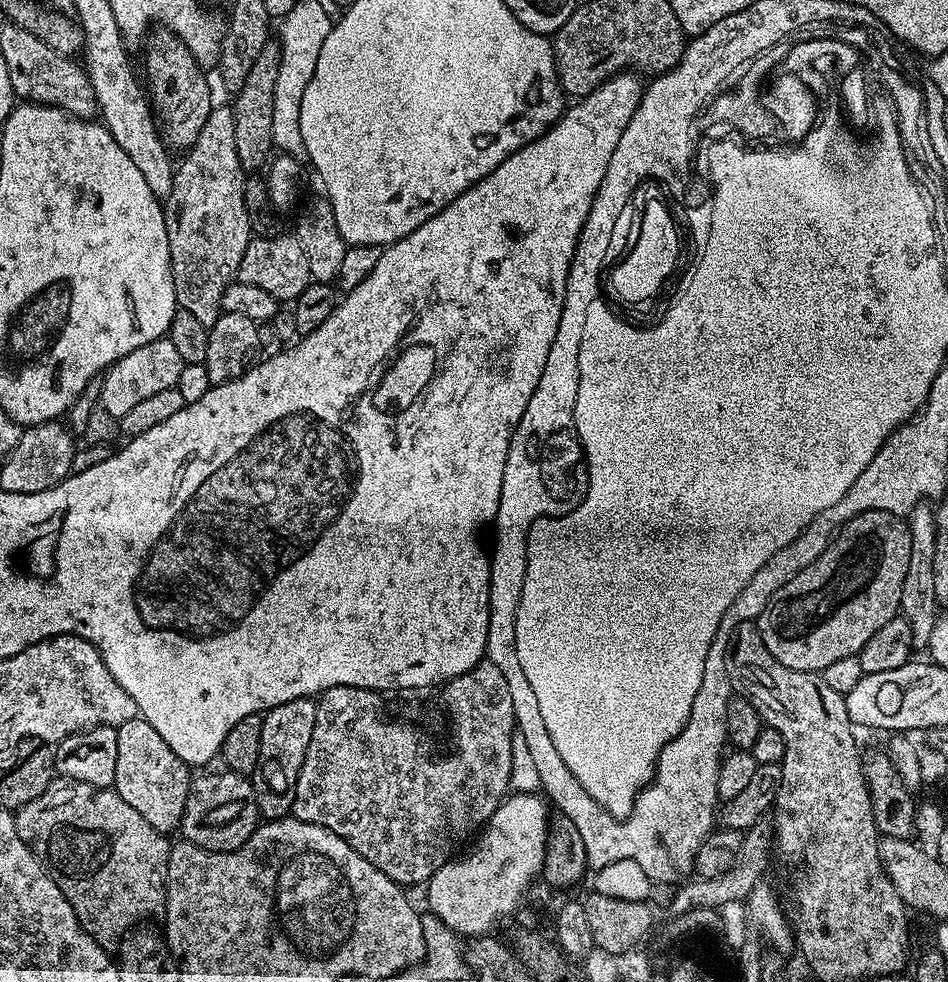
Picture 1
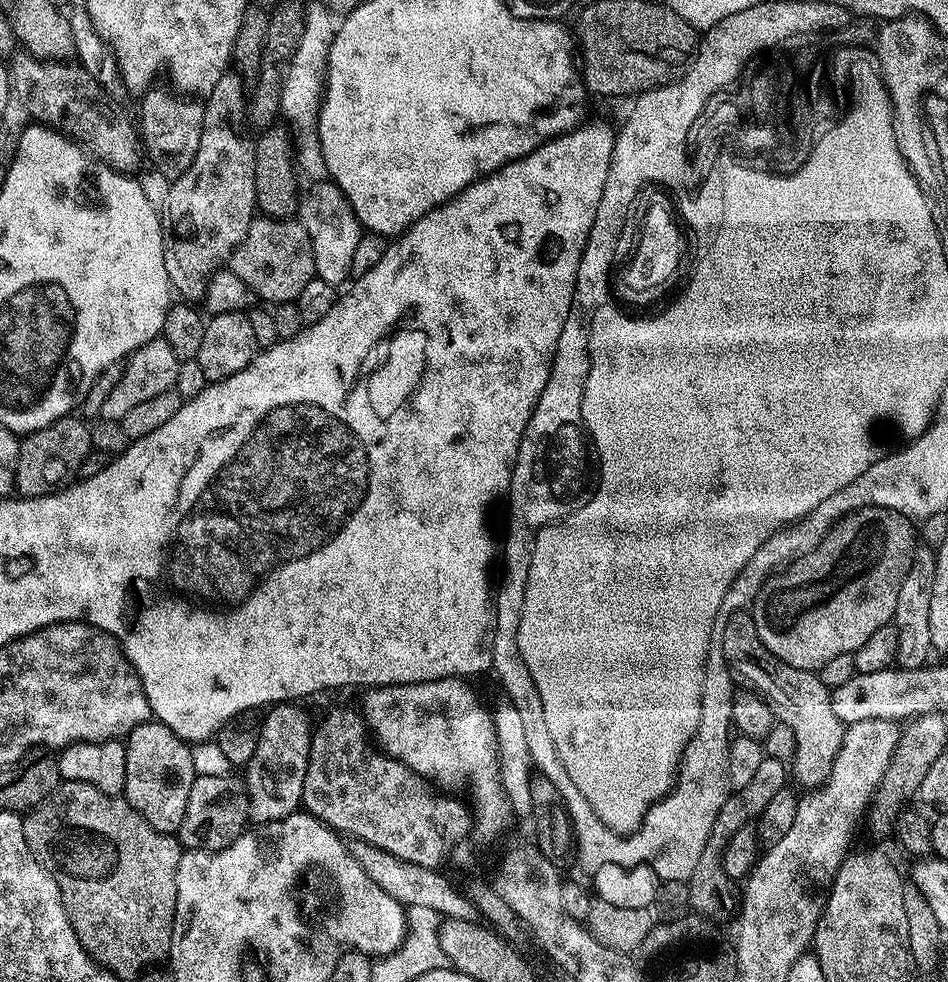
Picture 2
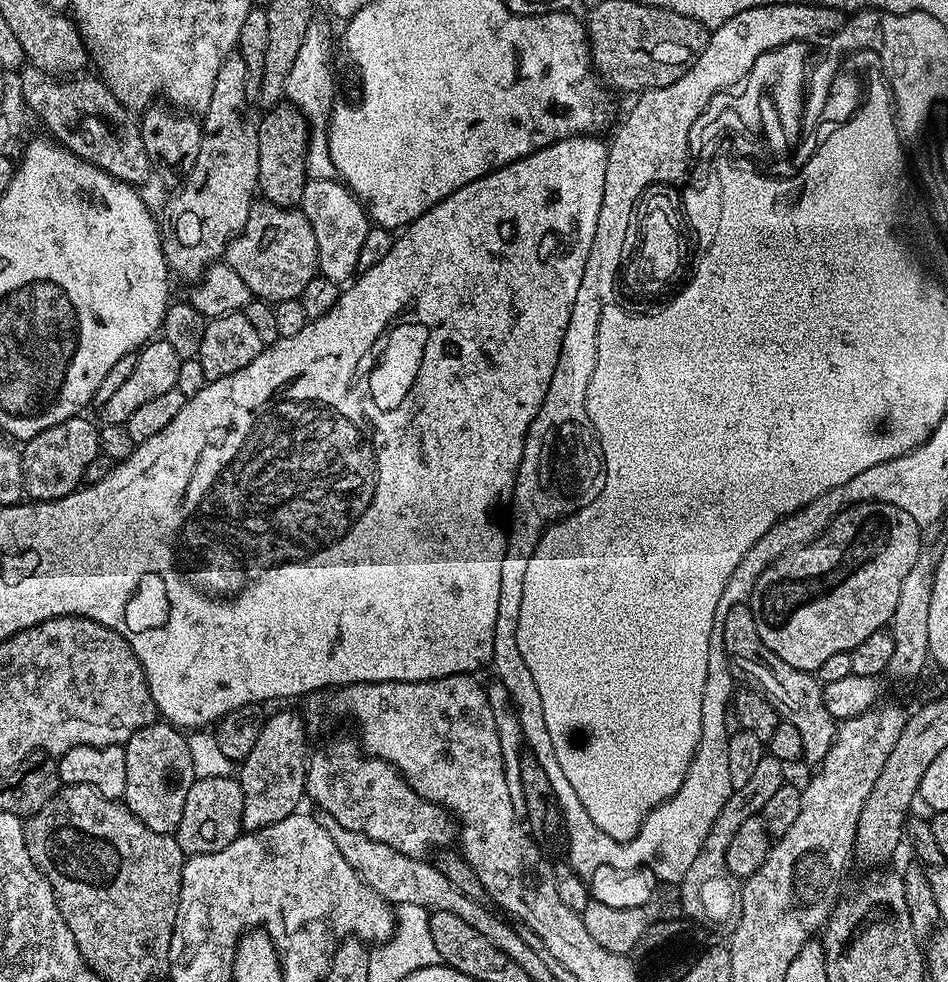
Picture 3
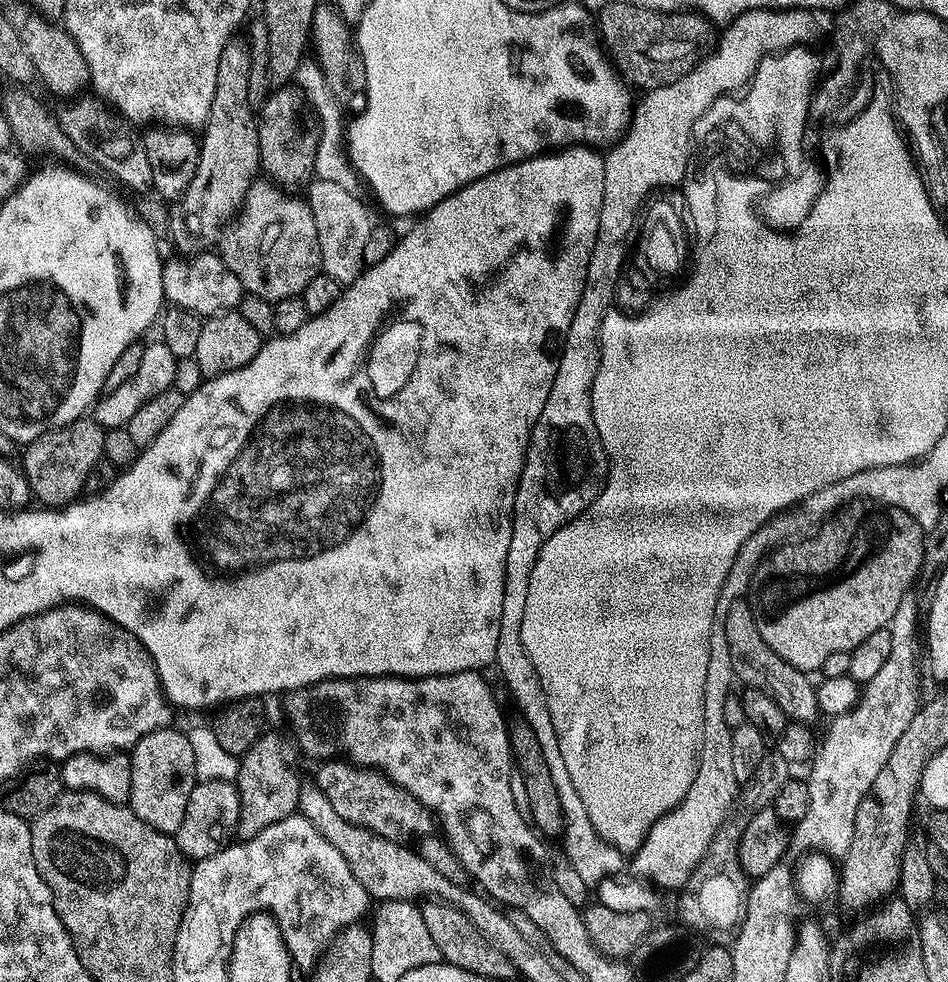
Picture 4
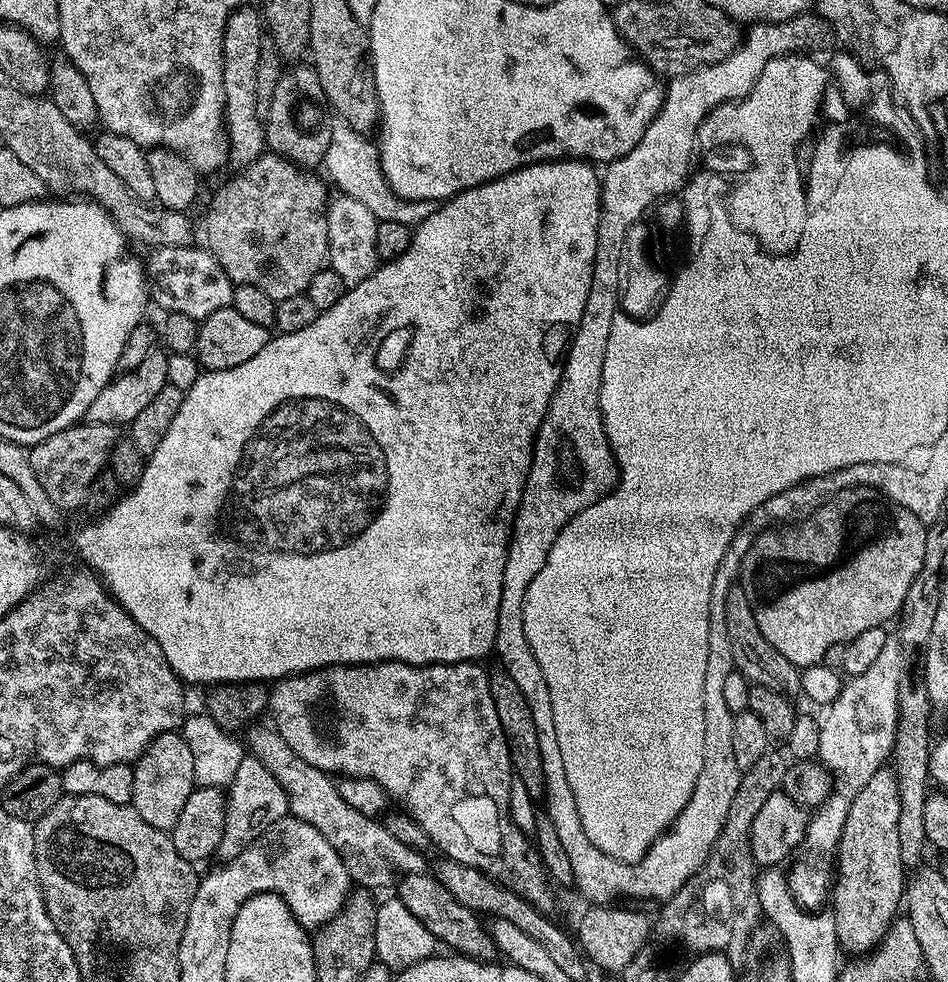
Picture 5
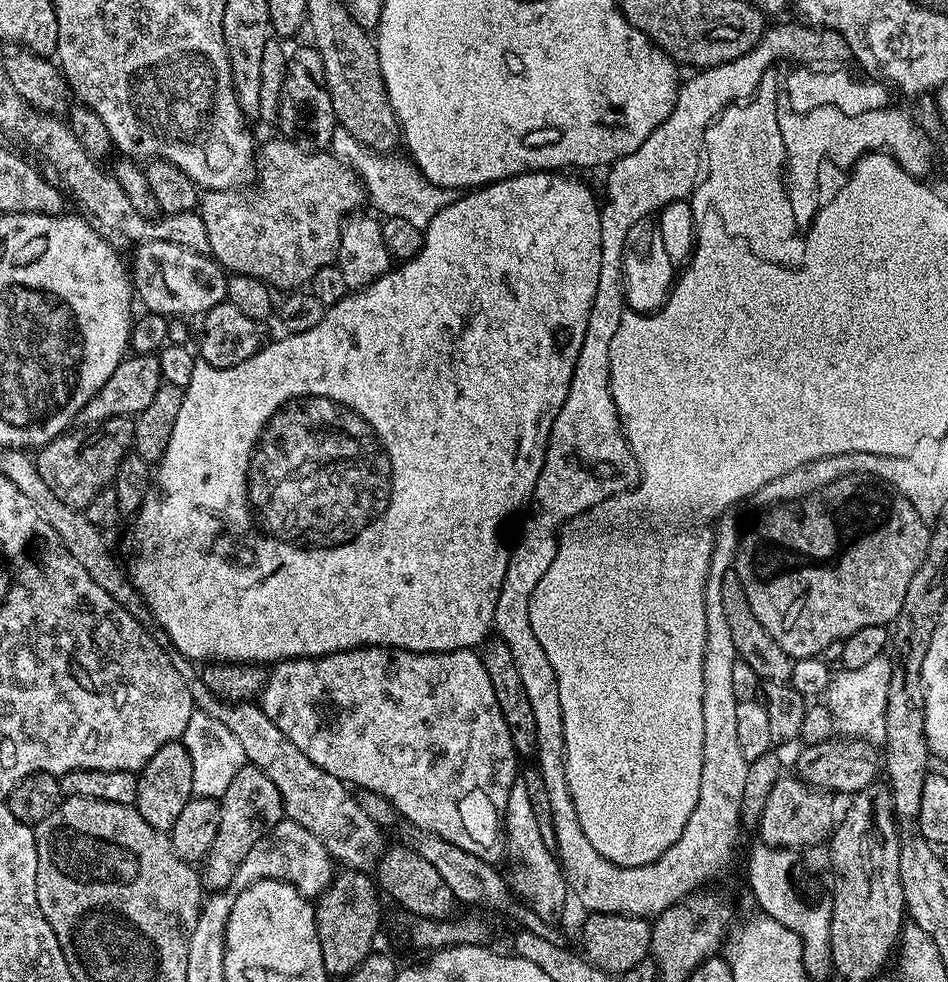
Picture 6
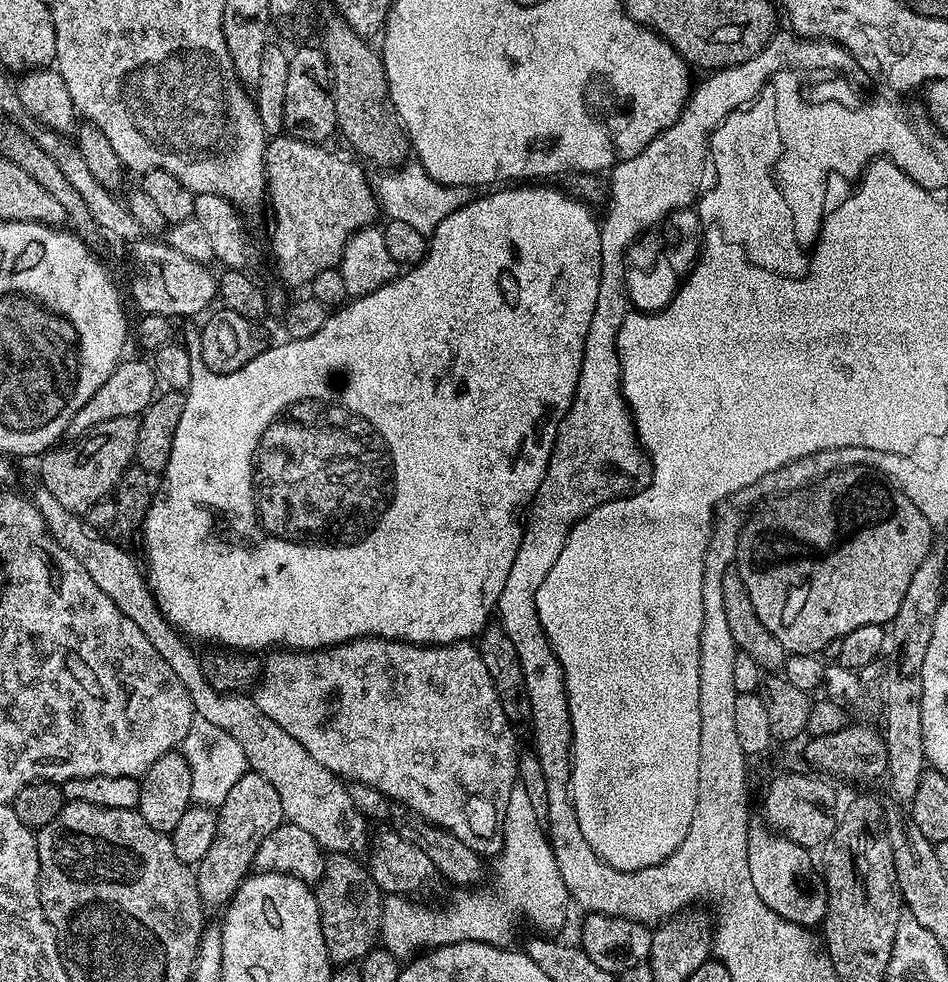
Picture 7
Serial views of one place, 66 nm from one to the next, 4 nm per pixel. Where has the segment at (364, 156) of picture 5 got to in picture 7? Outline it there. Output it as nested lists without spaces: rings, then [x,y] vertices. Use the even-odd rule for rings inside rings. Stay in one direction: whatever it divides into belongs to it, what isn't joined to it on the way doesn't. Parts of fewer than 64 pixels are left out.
[[[418,160],[402,164],[389,171],[376,188],[376,196],[385,217],[394,221],[409,223],[414,230],[430,236],[435,232],[438,222],[448,218],[455,210],[469,203],[474,198],[473,187],[469,184],[446,184],[431,178]]]

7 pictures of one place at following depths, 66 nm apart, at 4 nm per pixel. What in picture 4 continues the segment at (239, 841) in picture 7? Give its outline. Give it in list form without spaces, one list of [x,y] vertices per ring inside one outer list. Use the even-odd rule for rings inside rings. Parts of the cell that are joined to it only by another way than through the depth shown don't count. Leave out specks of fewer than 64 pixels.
[[[261,734],[254,742],[254,746],[250,746],[250,750],[239,757],[240,769],[234,783],[240,795],[240,809],[235,831],[235,835],[240,840],[254,838],[262,834],[266,826],[293,815],[300,803],[301,777],[296,777],[295,770],[288,765],[279,738],[268,735]]]

